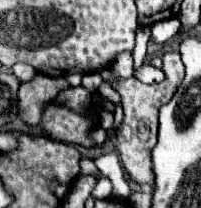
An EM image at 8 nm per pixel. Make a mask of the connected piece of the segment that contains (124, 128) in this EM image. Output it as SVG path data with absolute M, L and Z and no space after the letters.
M168 52L162 57L162 70L166 77L162 83L156 85L144 85L136 77L130 77L126 81L120 81L116 91L122 97L124 105L124 121L116 129L116 151L120 153L122 167L130 175L130 179L138 185L152 185L152 171L150 171L150 151L156 143L156 131L158 131L158 109L168 103L182 83L185 75L185 67L178 52Z

